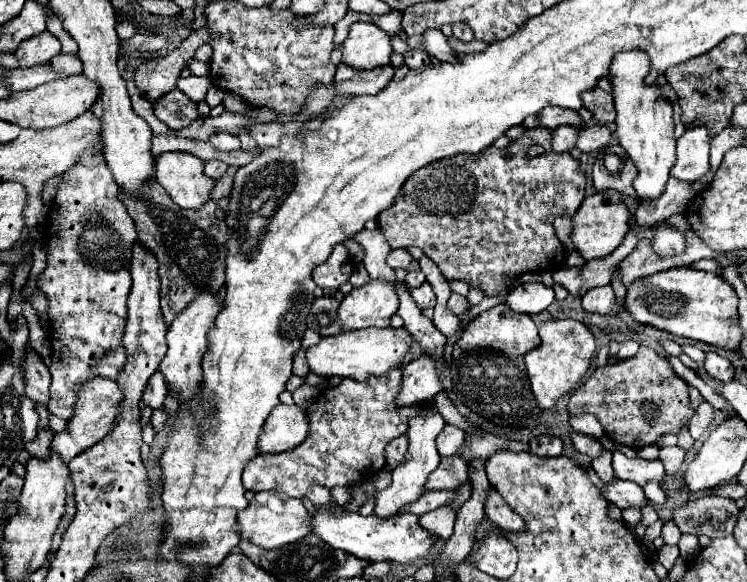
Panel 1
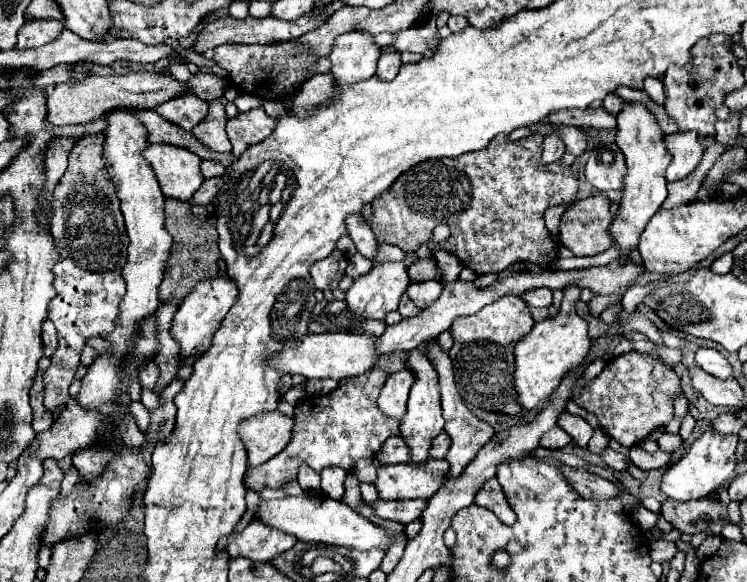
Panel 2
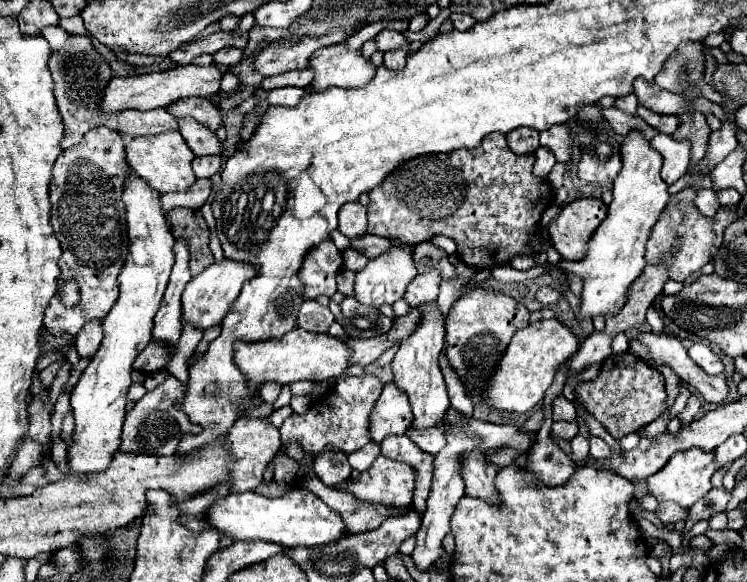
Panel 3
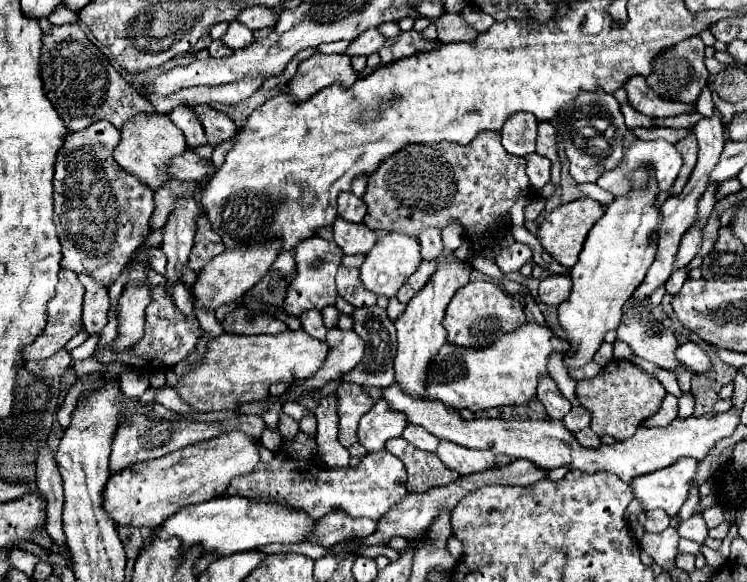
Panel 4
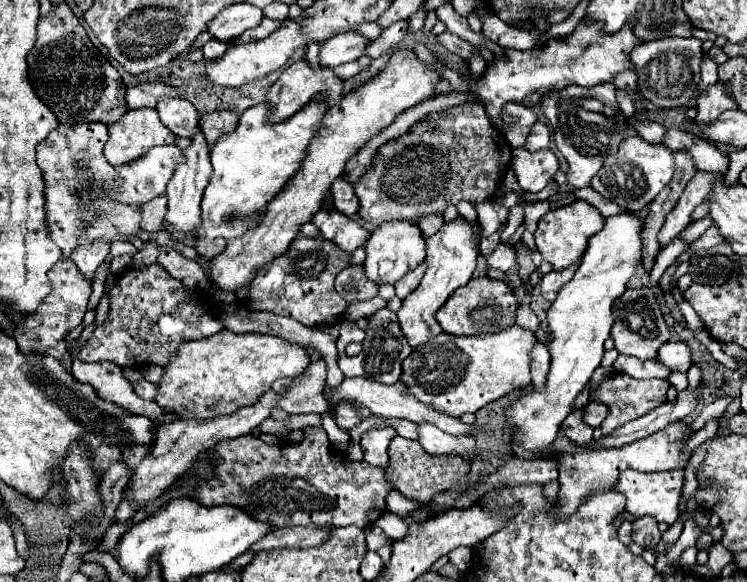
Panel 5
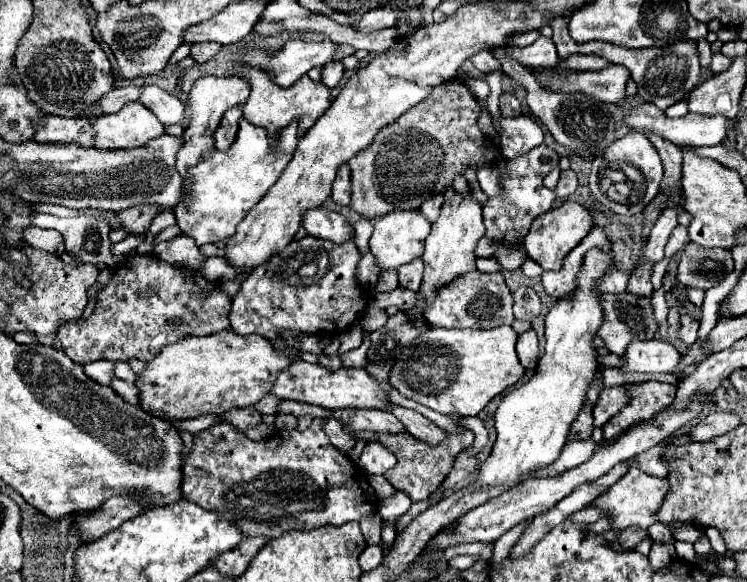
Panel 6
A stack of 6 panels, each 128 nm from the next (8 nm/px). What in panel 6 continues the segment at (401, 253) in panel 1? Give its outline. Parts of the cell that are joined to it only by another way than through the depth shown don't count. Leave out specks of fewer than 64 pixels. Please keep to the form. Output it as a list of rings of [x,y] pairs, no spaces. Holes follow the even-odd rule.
[[[328,208],[306,210],[302,214],[302,226],[306,228],[308,236],[332,240],[336,244],[348,240],[352,234],[352,228],[346,224],[344,216],[340,216],[334,210],[328,210]]]

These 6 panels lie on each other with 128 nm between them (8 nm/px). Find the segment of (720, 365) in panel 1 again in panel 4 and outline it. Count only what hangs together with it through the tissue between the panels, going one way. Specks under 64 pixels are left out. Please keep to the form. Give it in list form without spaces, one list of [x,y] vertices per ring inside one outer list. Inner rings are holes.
[[[694,342],[680,344],[676,348],[676,358],[692,372],[706,372],[710,368],[710,358],[708,354]]]

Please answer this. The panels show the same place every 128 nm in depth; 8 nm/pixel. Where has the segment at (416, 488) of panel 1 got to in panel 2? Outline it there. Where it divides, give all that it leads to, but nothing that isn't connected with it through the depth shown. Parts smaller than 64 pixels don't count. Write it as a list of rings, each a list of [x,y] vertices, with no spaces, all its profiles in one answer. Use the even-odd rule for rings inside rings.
[[[420,344],[418,348],[410,350],[404,362],[404,368],[410,370],[414,374],[414,386],[410,388],[410,398],[408,398],[408,412],[404,416],[404,420],[400,422],[400,436],[406,440],[412,458],[412,464],[420,464],[424,460],[428,460],[428,448],[430,448],[430,440],[434,436],[438,436],[442,432],[444,426],[444,418],[442,418],[442,408],[440,408],[440,384],[438,384],[438,370],[432,364],[430,356],[428,356],[428,346]]]

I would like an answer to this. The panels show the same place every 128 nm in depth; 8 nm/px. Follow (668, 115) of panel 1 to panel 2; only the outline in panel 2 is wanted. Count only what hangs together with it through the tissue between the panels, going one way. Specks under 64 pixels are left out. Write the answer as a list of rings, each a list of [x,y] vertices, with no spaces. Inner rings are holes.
[[[628,102],[628,108],[624,108],[624,112],[618,114],[616,144],[626,158],[628,172],[624,176],[622,200],[620,200],[618,212],[614,214],[610,228],[608,228],[608,234],[614,242],[614,246],[620,250],[620,260],[628,260],[630,252],[638,248],[638,240],[640,240],[648,220],[662,208],[662,204],[668,196],[664,172],[670,164],[670,154],[664,148],[662,138],[664,138],[662,130],[658,128],[654,116],[646,110],[644,104]]]

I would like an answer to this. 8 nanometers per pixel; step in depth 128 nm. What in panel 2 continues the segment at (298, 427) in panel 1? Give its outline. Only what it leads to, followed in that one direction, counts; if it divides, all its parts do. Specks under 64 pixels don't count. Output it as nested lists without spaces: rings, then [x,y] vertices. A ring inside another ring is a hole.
[[[276,410],[258,414],[240,422],[238,434],[248,452],[248,470],[252,470],[276,456],[288,444],[292,434],[292,418]]]

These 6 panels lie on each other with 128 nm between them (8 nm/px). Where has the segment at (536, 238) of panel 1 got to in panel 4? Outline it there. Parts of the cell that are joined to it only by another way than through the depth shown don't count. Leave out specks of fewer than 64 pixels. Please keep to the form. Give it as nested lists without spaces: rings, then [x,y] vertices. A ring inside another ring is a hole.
[[[484,130],[466,146],[452,142],[416,144],[410,152],[412,156],[398,152],[396,160],[388,158],[382,170],[376,170],[368,178],[362,198],[368,208],[364,218],[368,228],[418,236],[422,228],[444,228],[452,218],[458,218],[472,244],[486,248],[498,244],[498,236],[492,236],[490,228],[496,226],[502,230],[508,226],[506,218],[510,216],[516,194],[524,190],[530,198],[536,196],[528,184],[524,160],[504,150],[498,132]],[[406,158],[412,168],[400,172],[400,168],[406,168]]]

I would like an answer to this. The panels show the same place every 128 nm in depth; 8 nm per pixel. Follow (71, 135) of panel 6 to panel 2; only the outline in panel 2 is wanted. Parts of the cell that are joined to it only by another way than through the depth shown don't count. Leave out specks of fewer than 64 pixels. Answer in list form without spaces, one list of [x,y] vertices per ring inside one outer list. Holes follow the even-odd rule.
[[[102,132],[84,136],[82,140],[78,140],[68,156],[68,168],[52,192],[54,204],[52,204],[50,234],[56,238],[60,260],[52,268],[56,296],[48,308],[48,318],[54,322],[56,332],[58,332],[58,348],[54,356],[50,358],[48,370],[44,372],[44,406],[50,412],[54,412],[60,404],[66,404],[68,400],[68,386],[72,384],[76,366],[80,364],[84,342],[90,336],[106,336],[112,332],[114,320],[118,316],[118,304],[126,292],[120,272],[122,272],[122,266],[126,264],[128,236],[124,232],[124,216],[120,212],[120,200],[116,196],[116,188],[112,184],[108,168],[104,166],[104,158],[102,158],[104,140],[106,138]]]

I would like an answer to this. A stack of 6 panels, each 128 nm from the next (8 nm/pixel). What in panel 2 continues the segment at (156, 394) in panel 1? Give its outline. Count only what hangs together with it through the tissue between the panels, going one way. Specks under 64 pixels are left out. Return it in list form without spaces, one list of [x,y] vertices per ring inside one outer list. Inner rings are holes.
[[[144,360],[138,368],[138,378],[140,378],[140,384],[142,388],[148,388],[152,390],[156,386],[156,380],[158,380],[158,368],[154,364],[154,360]]]

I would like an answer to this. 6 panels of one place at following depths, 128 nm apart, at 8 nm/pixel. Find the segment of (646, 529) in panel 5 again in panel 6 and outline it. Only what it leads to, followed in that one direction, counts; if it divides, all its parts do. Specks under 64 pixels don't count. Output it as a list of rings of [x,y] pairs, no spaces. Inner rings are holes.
[[[626,528],[624,532],[620,532],[618,534],[618,544],[622,546],[622,550],[634,550],[636,548],[636,544],[640,542],[640,540],[644,540],[648,534],[646,534],[646,530],[640,530],[640,528]]]

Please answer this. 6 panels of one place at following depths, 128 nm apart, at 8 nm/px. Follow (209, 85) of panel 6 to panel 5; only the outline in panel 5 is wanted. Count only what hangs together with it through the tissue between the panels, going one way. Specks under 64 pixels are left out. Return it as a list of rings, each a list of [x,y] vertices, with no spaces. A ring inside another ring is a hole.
[[[198,128],[192,136],[192,144],[188,148],[182,150],[186,162],[180,162],[176,166],[176,172],[168,184],[168,214],[166,214],[166,222],[172,224],[170,234],[180,240],[184,234],[192,234],[198,224],[200,224],[200,200],[202,200],[202,192],[212,176],[212,164],[210,164],[210,152],[208,152],[208,142],[204,138],[204,132]]]

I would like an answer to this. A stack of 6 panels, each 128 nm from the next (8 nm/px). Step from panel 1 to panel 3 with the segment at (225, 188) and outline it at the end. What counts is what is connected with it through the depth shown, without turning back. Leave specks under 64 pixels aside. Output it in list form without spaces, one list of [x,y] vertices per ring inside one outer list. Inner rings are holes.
[[[196,180],[186,192],[170,192],[170,194],[162,194],[162,210],[168,216],[174,208],[202,208],[202,204],[208,200],[210,196],[210,180]]]

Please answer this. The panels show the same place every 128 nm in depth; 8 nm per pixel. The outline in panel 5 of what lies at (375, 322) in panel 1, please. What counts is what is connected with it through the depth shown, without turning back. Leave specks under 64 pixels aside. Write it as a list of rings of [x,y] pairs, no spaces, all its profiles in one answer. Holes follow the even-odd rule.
[[[386,222],[380,224],[368,238],[366,242],[366,260],[364,260],[364,270],[366,276],[376,282],[376,284],[396,284],[396,280],[400,280],[408,270],[416,268],[422,260],[424,260],[426,252],[424,252],[424,236],[420,234],[418,224],[412,222]]]

